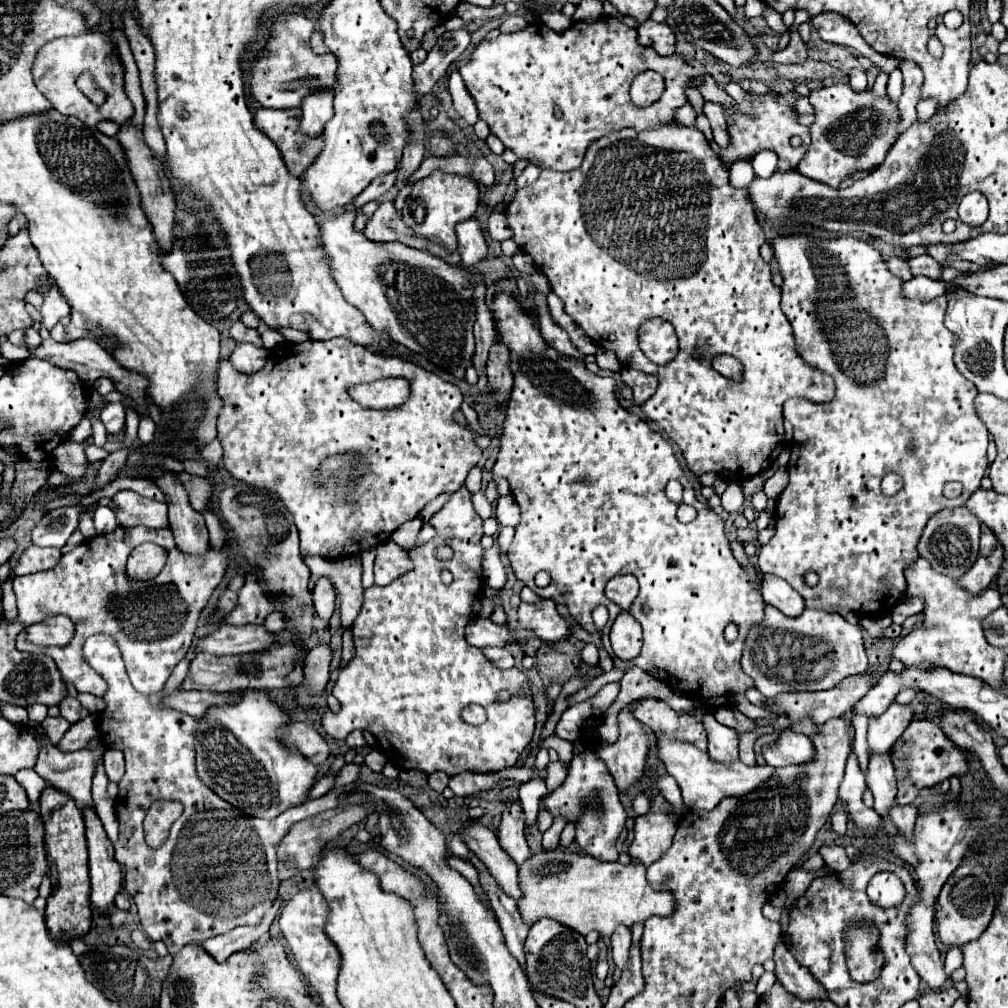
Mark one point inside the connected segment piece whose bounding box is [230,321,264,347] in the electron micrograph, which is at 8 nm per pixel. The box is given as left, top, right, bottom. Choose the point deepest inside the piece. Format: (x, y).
(239, 331)

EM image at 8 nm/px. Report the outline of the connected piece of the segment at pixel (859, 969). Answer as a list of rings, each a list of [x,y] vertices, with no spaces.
[[[856,921],[846,925],[844,955],[850,977],[856,983],[870,983],[880,975],[886,961],[878,947],[878,939],[880,935],[874,923]]]

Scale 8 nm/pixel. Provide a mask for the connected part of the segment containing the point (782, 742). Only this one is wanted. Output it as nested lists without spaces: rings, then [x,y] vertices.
[[[784,729],[774,745],[764,745],[762,755],[766,765],[770,767],[786,767],[808,763],[814,757],[814,745],[806,735],[798,735],[794,731]]]

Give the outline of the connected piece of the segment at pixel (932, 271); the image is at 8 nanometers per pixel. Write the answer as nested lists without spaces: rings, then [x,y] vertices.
[[[918,255],[908,261],[912,275],[924,275],[928,279],[938,279],[942,273],[942,267],[930,257],[930,255]]]

